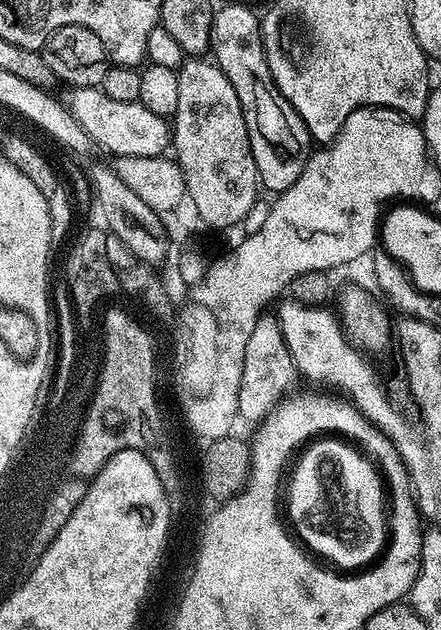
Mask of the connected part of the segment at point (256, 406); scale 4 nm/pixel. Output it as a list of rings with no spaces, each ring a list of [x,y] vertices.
[[[262,314],[258,322],[254,322],[254,334],[246,342],[246,354],[242,358],[242,382],[238,390],[239,419],[268,420],[278,405],[287,397],[287,392],[295,386],[298,381],[296,363],[286,346],[286,338],[280,329],[279,319],[273,315]]]

